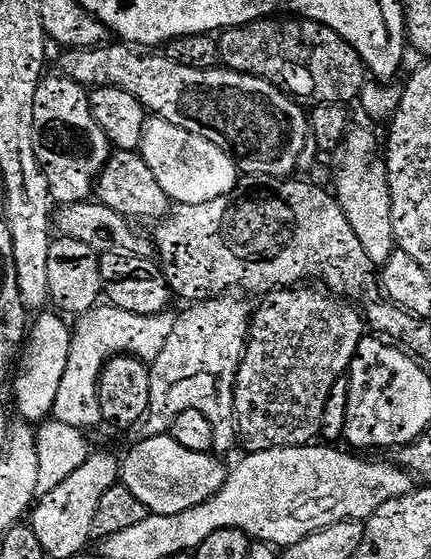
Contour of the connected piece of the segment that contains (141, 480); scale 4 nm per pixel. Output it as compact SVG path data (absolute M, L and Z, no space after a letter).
M168 435L147 437L138 441L120 461L120 481L146 506L150 513L176 515L196 507L218 493L218 488L226 482L227 466L217 465L210 453L184 451Z

